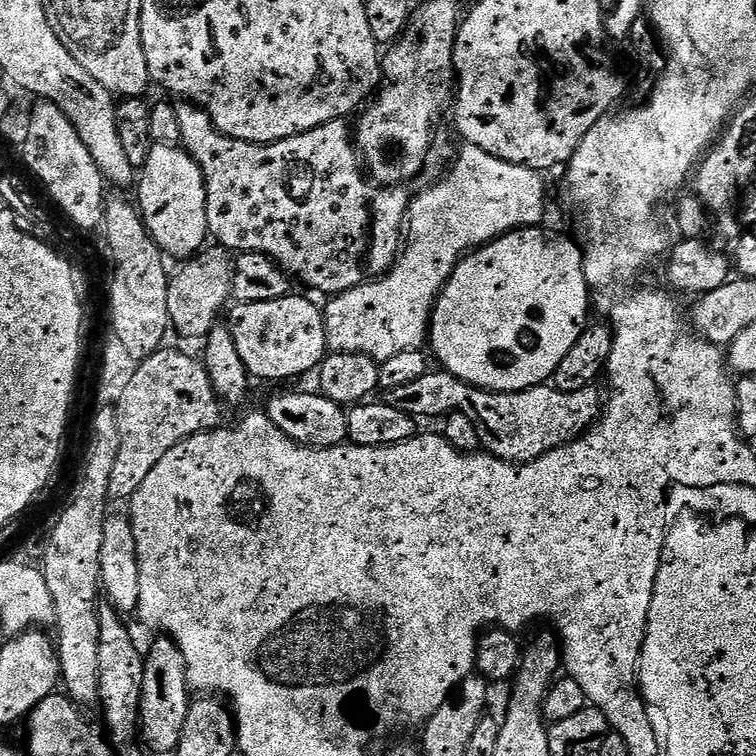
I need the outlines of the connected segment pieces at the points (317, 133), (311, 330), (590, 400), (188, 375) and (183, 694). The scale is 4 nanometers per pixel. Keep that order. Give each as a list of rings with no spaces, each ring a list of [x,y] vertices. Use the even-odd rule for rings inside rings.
[[[191,102],[177,103],[176,113],[184,125],[180,144],[196,159],[204,175],[208,234],[219,247],[232,254],[266,254],[289,277],[300,279],[316,292],[325,292],[328,298],[383,276],[395,264],[406,232],[409,189],[381,186],[369,179],[347,119],[326,122],[306,134],[273,144],[255,144],[219,132],[211,114]]]
[[[289,294],[270,302],[237,303],[231,309],[230,327],[234,334],[234,346],[238,346],[238,354],[242,362],[246,362],[249,377],[260,380],[288,380],[291,376],[304,376],[307,372],[315,373],[320,363],[328,355],[328,339],[326,338],[326,322],[321,305],[307,300],[304,296]]]
[[[548,384],[521,392],[487,392],[476,388],[468,392],[468,417],[478,430],[480,447],[489,456],[511,464],[529,464],[550,450],[584,435],[600,418],[606,403],[596,384],[577,392],[563,392]]]
[[[171,346],[139,361],[134,378],[122,392],[115,410],[121,442],[110,477],[109,501],[112,502],[131,501],[138,486],[146,482],[146,474],[150,474],[174,446],[194,434],[211,432],[225,423],[220,393],[216,391],[203,359],[196,357],[195,360],[184,352],[175,352]]]
[[[160,638],[164,640],[156,640],[152,644],[152,649],[147,649],[144,657],[144,681],[142,682],[142,706],[140,707],[140,731],[142,733],[142,740],[149,749],[152,748],[156,752],[168,752],[168,754],[175,753],[178,742],[182,738],[182,725],[186,722],[186,714],[190,710],[193,697],[190,695],[190,689],[188,687],[188,671],[186,670],[186,658],[182,656],[182,650],[176,641],[171,638]]]

